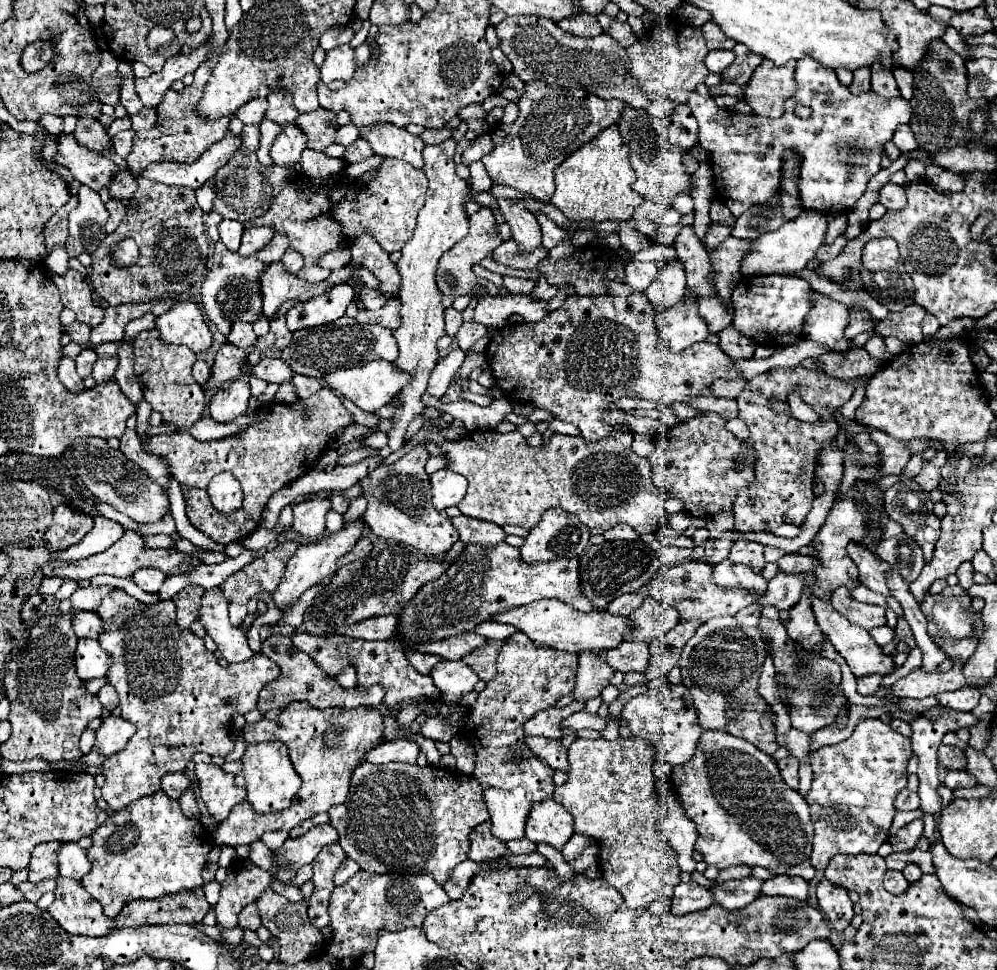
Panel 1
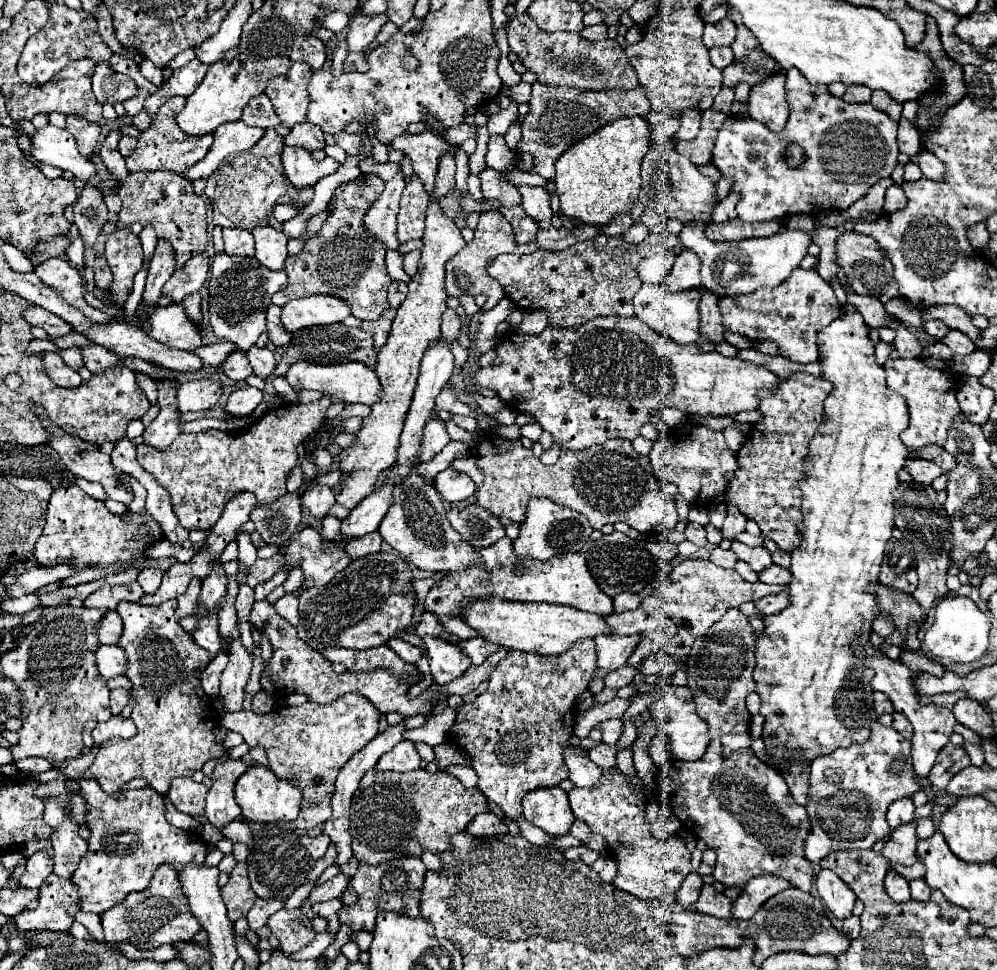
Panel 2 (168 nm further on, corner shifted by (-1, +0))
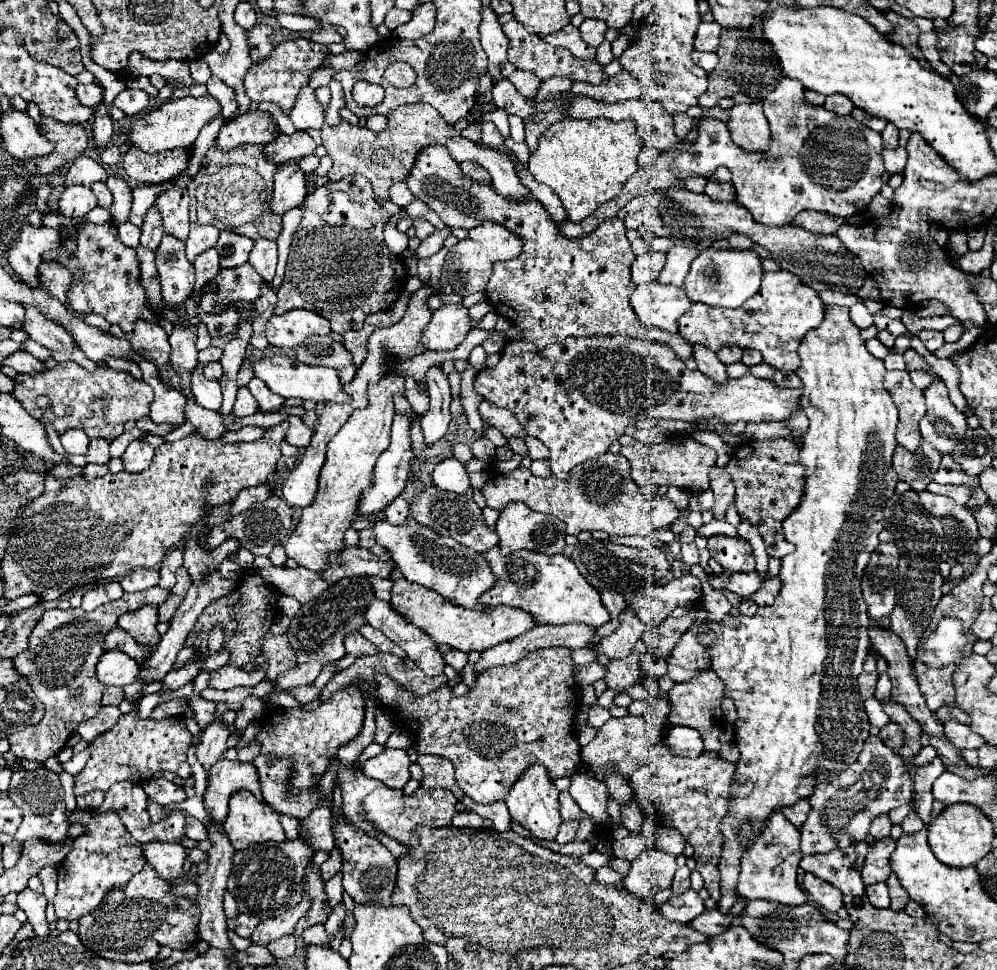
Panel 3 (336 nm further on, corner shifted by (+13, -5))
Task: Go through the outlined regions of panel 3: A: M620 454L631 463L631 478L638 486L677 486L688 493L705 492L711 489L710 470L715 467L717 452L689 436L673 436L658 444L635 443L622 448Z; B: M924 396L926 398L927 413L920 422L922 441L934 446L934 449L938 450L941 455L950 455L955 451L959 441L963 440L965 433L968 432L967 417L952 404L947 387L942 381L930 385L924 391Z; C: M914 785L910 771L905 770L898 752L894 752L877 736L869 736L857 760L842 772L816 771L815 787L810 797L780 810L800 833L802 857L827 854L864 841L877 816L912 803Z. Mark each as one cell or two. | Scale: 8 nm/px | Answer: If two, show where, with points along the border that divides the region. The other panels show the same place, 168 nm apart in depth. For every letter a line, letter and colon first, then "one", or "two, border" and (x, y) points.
A: one
B: one
C: two, border (808, 797), (808, 812), (798, 829)

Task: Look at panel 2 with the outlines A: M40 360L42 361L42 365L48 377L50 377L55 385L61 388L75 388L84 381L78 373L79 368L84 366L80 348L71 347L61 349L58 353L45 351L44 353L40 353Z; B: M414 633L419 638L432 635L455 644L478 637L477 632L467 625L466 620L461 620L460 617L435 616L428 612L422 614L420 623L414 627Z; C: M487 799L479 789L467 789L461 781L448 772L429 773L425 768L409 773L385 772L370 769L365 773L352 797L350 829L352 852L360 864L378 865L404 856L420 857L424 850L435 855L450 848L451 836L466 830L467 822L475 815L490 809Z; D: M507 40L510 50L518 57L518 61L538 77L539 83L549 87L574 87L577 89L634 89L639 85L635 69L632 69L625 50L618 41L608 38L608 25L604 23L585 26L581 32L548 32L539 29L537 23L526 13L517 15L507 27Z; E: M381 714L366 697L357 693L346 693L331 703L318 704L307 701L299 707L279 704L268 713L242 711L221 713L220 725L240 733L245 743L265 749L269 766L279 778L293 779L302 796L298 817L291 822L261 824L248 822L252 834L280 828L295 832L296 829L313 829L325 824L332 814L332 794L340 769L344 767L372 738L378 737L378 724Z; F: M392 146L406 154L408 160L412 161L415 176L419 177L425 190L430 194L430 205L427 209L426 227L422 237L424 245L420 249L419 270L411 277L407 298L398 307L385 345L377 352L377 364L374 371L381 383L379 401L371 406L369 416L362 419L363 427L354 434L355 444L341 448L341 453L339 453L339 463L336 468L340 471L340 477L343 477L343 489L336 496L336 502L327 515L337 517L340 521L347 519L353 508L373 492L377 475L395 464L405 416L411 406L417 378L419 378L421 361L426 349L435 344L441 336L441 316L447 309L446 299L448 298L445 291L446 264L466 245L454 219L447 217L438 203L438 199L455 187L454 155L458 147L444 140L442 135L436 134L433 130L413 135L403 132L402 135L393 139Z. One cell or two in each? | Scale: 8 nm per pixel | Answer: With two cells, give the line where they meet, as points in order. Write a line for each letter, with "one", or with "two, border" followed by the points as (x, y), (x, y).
A: two, border (58, 353), (67, 364), (78, 371)
B: two, border (437, 616), (436, 618), (440, 626), (448, 634), (456, 636), (461, 640)
C: one
D: two, border (580, 32), (588, 40), (596, 41), (608, 38)
E: one
F: two, border (453, 156), (446, 153), (439, 160), (433, 190), (430, 194)

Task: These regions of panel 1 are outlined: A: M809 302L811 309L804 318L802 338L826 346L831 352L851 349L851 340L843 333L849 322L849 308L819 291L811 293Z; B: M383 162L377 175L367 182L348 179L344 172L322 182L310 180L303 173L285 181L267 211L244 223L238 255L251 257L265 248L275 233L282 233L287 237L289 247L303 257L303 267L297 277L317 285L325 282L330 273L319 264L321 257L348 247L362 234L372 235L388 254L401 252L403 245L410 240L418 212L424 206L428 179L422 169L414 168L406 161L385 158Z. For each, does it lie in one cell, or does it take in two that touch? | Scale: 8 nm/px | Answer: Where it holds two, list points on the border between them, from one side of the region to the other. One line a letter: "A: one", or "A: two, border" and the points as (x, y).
A: one
B: two, border (245, 228), (253, 225), (264, 225), (268, 226), (274, 233)

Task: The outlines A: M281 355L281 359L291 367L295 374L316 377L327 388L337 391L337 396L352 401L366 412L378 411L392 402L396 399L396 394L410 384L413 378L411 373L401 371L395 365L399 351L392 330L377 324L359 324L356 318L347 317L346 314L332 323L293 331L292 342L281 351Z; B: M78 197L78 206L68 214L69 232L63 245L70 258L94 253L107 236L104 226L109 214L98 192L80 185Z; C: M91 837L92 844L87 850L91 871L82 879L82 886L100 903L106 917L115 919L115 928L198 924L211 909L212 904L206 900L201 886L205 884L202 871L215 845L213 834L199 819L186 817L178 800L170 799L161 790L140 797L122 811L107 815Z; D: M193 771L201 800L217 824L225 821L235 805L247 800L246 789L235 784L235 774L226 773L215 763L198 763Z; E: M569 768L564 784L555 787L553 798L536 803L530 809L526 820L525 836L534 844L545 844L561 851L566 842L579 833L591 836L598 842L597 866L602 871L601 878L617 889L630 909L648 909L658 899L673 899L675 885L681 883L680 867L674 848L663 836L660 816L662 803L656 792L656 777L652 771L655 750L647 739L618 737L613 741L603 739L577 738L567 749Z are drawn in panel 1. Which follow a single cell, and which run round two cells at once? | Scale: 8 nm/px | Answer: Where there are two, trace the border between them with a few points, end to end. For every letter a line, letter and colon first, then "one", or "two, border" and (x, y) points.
A: two, border (394, 362), (383, 359), (369, 360), (360, 365), (334, 369), (322, 380)
B: one
C: two, border (200, 887), (195, 886), (155, 898), (129, 900), (115, 918)
D: one
E: two, border (553, 797), (571, 815), (575, 831)

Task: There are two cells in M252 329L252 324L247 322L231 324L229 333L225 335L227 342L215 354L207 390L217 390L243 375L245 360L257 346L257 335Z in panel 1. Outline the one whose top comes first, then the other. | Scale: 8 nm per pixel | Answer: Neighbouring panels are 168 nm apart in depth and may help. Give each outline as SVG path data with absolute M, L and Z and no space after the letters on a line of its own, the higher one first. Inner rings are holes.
M234 322L229 333L225 335L226 341L237 345L238 348L249 348L257 340L257 335L252 331L252 324L247 322Z
M225 342L214 357L211 376L207 383L207 390L217 390L229 381L243 375L243 366L250 353L256 351L257 343L249 345L249 348L238 348L237 345Z

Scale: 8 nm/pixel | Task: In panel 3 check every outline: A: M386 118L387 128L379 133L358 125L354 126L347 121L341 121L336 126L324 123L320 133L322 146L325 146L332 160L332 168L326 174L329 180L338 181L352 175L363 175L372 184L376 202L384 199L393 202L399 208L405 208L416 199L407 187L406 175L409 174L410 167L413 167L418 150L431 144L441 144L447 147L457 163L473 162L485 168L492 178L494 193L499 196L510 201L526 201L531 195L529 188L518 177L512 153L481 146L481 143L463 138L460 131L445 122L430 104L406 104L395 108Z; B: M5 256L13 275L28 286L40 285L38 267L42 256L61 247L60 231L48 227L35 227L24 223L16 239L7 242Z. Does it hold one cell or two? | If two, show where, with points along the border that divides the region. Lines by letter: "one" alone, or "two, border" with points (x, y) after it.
A: two, border (405, 181), (397, 180), (389, 188), (387, 191), (390, 200)
B: one

